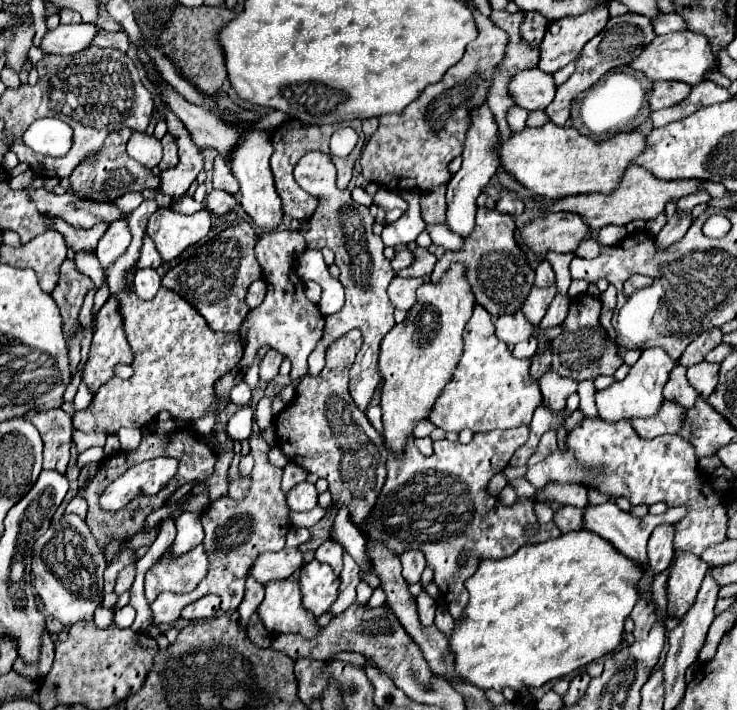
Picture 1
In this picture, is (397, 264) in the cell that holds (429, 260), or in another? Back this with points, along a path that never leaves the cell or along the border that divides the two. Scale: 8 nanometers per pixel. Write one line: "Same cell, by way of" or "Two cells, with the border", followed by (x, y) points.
Two cells, with the border (397, 274), (400, 270), (407, 268), (411, 264), (411, 261), (413, 261), (413, 255), (411, 255), (410, 249), (407, 246)

